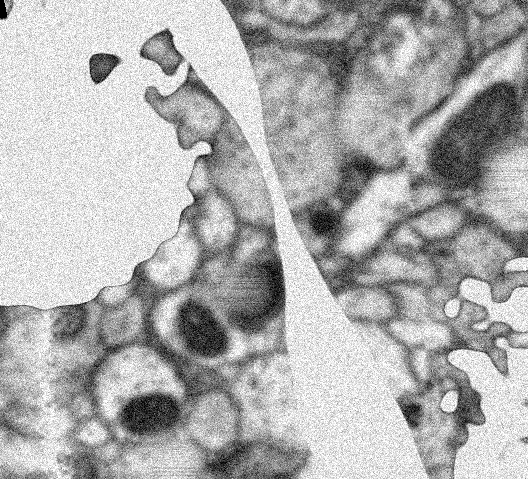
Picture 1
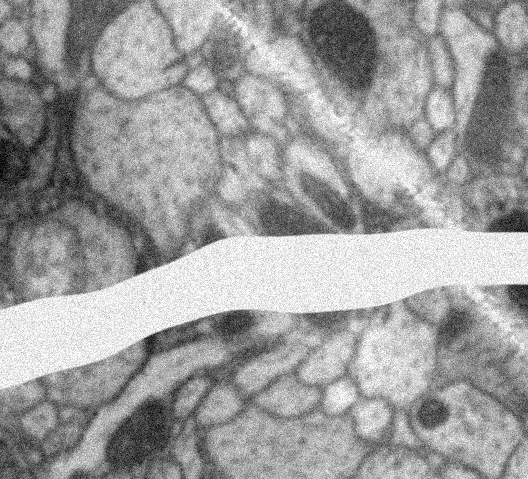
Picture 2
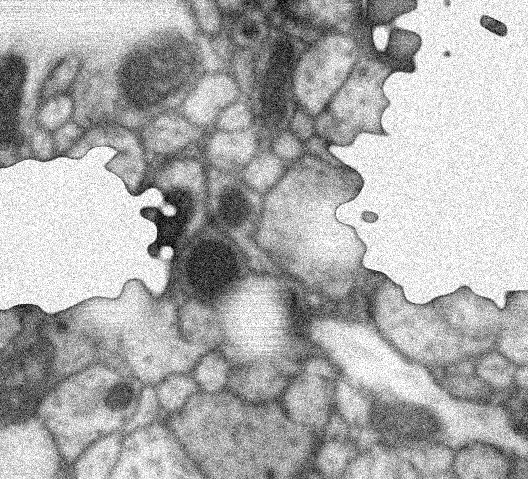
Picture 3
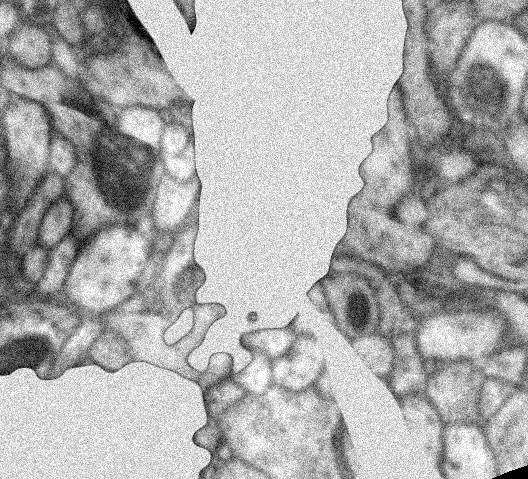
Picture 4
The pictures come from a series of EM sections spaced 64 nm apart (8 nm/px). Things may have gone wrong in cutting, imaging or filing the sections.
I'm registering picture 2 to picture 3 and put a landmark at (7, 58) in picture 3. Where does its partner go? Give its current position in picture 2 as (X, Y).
(501, 48)

